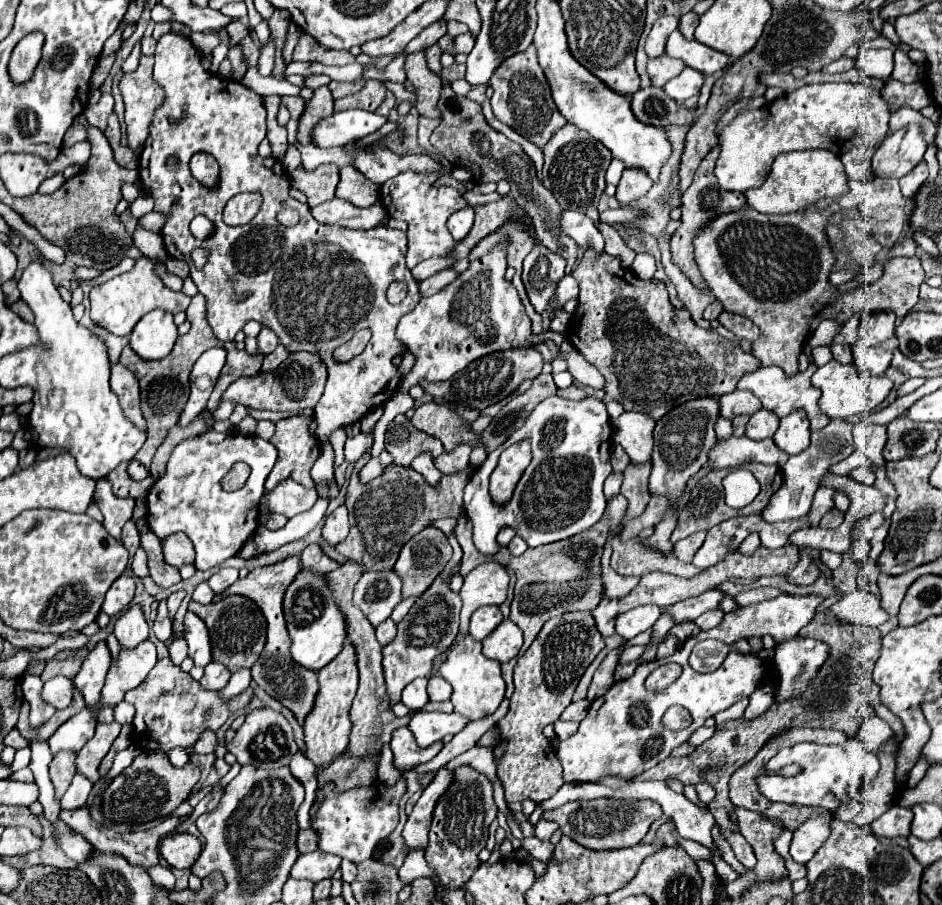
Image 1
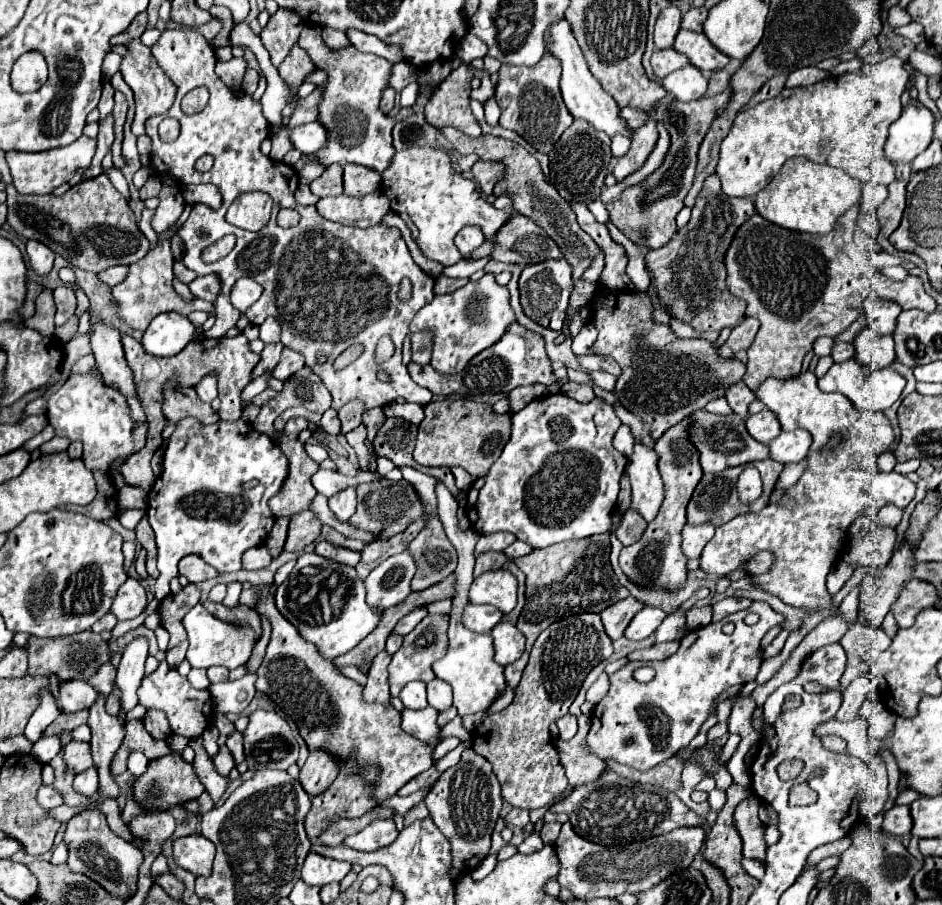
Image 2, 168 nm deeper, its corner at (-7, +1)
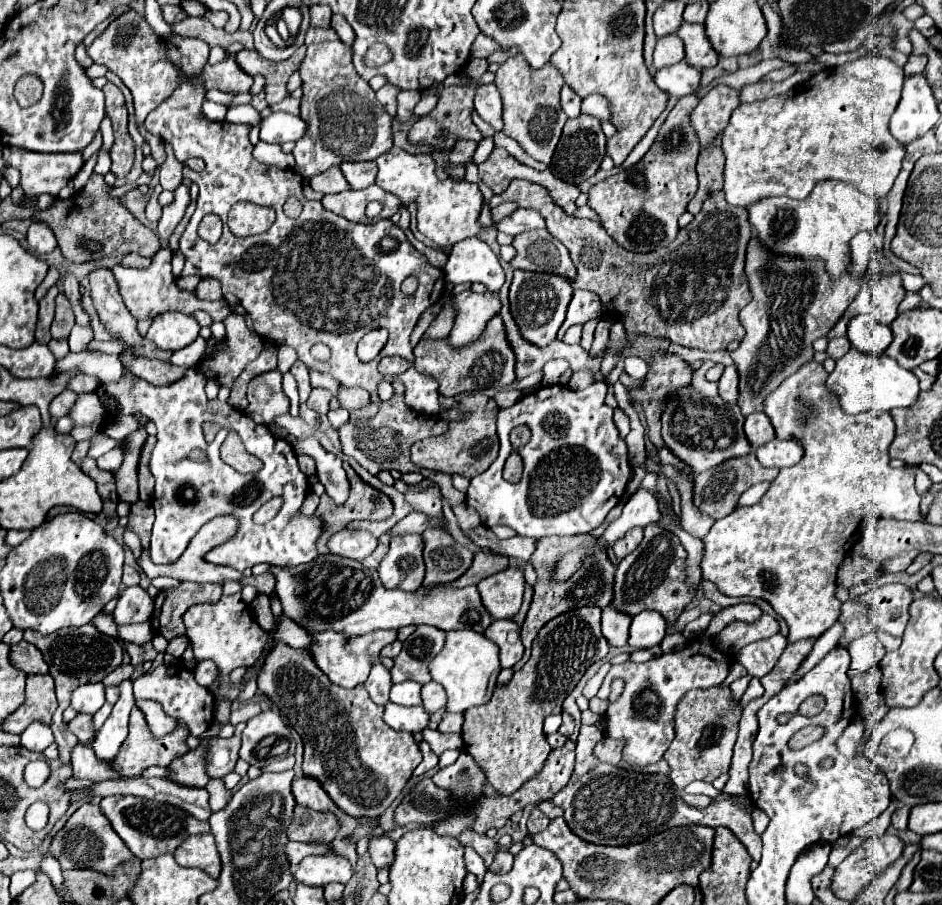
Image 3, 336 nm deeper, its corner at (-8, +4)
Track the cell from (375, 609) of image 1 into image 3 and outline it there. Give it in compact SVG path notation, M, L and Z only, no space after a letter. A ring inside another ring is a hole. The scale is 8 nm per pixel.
M393 535L391 547L387 555L381 559L379 577L387 589L401 589L401 591L415 591L421 587L425 577L425 563L423 563L423 535Z

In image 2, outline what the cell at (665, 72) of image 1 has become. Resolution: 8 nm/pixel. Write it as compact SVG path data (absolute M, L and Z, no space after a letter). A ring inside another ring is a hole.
M674 48L656 50L656 52L652 54L652 68L654 68L656 78L660 78L660 80L662 80L664 76L668 76L670 72L676 72L676 70L688 66L688 64L690 64L688 58L686 58L684 54L680 54L680 52L676 52Z

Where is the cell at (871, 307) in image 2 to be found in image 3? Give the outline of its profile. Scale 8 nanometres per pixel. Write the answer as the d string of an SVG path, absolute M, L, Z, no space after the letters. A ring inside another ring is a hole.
M889 273L883 277L873 277L869 281L869 287L873 291L869 315L873 315L879 323L889 325L897 317L897 307L905 297L901 275Z

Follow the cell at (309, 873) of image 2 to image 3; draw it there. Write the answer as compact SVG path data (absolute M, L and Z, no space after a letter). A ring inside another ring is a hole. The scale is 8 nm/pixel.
M333 853L305 857L295 871L295 879L299 883L315 885L315 887L321 887L333 881L347 883L351 875L353 875L351 863L345 857L337 857Z

